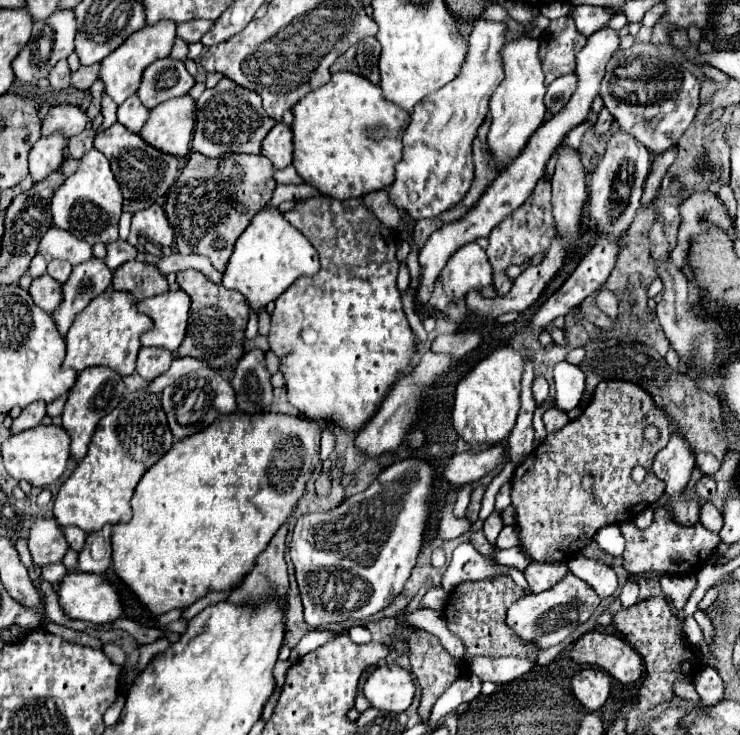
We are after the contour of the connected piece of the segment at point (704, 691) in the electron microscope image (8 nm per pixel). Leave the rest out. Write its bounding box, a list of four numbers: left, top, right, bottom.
[696,666,724,708]

